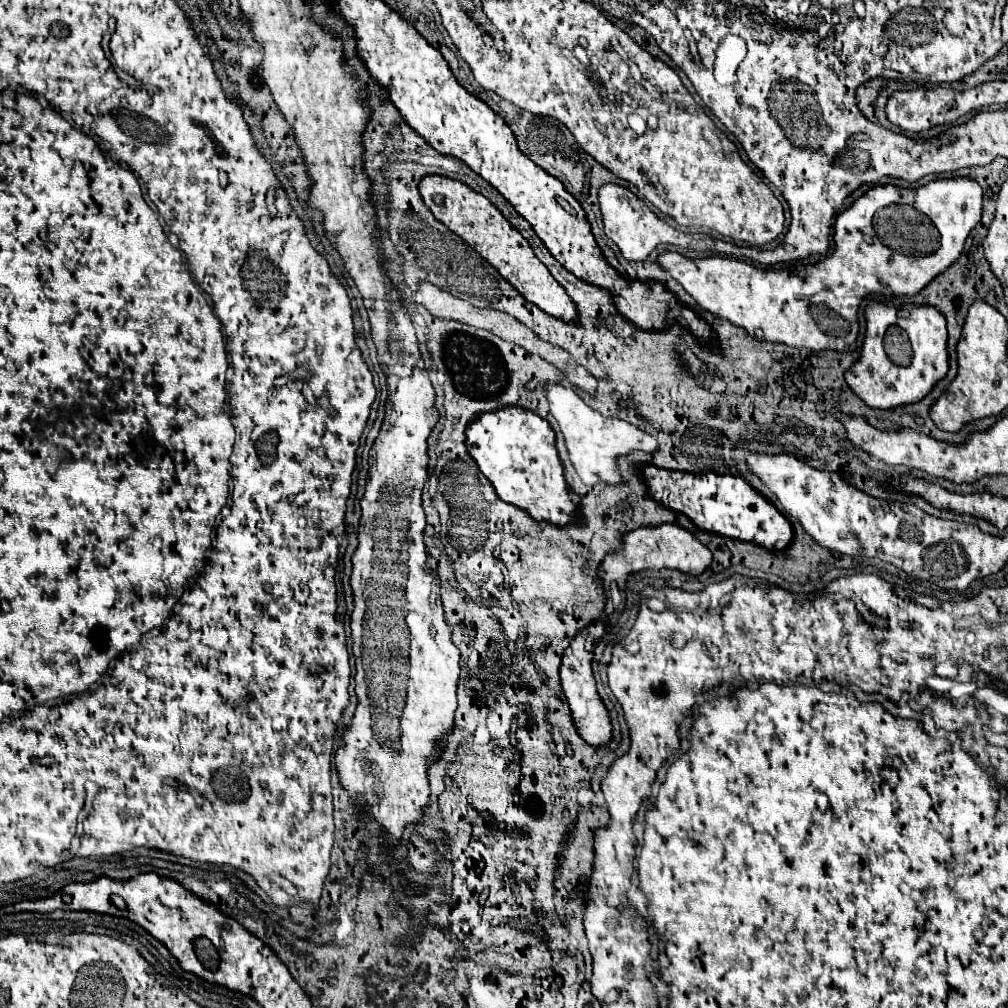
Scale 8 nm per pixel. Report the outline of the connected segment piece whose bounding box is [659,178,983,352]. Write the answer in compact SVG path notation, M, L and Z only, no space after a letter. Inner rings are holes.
M947 178L947 180L935 180L929 182L927 186L921 186L917 190L911 188L897 188L893 184L885 184L885 186L873 186L867 190L865 196L861 196L859 200L853 202L851 208L847 208L845 212L841 212L837 216L837 224L835 224L835 252L831 256L827 256L825 260L821 260L817 266L809 266L803 270L795 270L795 272L787 272L787 270L759 270L751 264L745 264L741 260L729 260L729 258L721 258L721 256L711 256L711 258L701 258L701 260L689 260L677 252L663 252L659 256L659 264L663 264L663 268L695 298L695 302L709 310L715 316L727 318L731 324L745 328L753 338L757 340L769 340L769 342L781 342L793 348L807 348L813 352L823 352L823 350L835 350L835 352L851 352L857 348L857 336L859 336L859 304L863 298L867 298L869 294L881 294L881 296L913 296L919 294L935 276L939 276L943 270L947 270L963 252L963 244L965 238L969 236L969 232L981 222L981 204L983 204L983 192L981 186L971 180L971 178Z

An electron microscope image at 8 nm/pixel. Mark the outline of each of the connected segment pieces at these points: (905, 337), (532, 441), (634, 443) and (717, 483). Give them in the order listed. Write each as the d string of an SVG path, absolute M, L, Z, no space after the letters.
M879 302L867 306L865 318L869 322L861 358L845 374L849 388L867 406L881 410L923 400L949 370L945 318L933 306L907 306L899 310Z
M507 406L507 410L481 414L477 422L471 422L465 444L503 502L525 510L537 522L545 520L553 526L567 526L577 520L581 500L565 480L563 462L555 448L555 432L547 420L531 410Z
M547 384L545 394L551 404L551 414L559 422L561 432L565 436L565 446L569 450L571 462L585 484L611 484L611 486L621 484L623 478L617 468L617 458L627 456L635 450L649 452L649 454L659 450L659 444L653 436L645 434L643 430L639 430L635 426L629 428L627 426L629 422L625 422L625 420L601 416L597 410L589 408L571 388Z
M645 466L643 478L649 486L651 498L669 506L675 512L689 516L703 530L717 532L721 536L743 542L753 542L769 552L785 550L793 540L791 522L741 476L689 474L689 472L671 472L665 468Z

